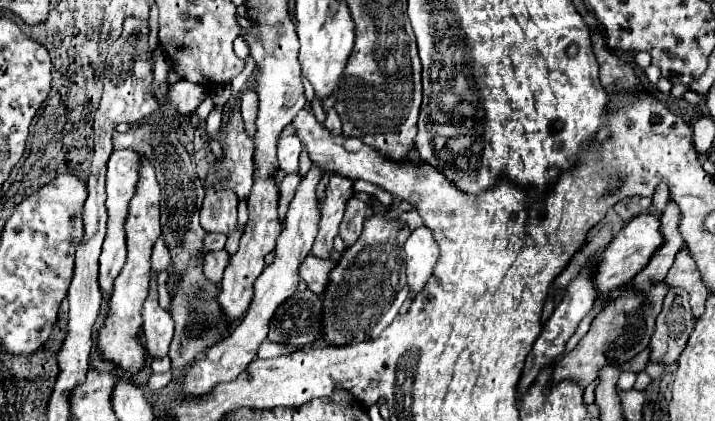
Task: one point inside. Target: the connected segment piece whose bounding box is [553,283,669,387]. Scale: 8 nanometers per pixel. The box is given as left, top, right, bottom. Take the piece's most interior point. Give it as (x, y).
(619, 332)

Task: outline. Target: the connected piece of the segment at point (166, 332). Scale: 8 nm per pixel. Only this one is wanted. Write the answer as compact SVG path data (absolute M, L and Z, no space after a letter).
M151 273L149 297L143 307L143 337L145 349L151 357L165 357L173 339L173 319L169 311L159 307L157 301L157 273Z

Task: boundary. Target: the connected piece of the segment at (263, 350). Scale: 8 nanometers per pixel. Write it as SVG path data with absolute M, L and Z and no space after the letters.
M265 341L265 343L259 347L259 357L261 357L261 359L279 357L279 355L285 355L285 353L291 353L291 349L287 349L287 347L281 345L281 343L269 343L269 341Z

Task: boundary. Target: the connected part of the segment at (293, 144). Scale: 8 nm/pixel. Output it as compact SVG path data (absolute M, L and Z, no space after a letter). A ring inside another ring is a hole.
M289 135L289 137L283 137L279 141L279 147L277 147L277 159L279 159L279 167L283 173L293 173L297 171L299 167L299 153L301 153L303 145L299 141L297 135Z

